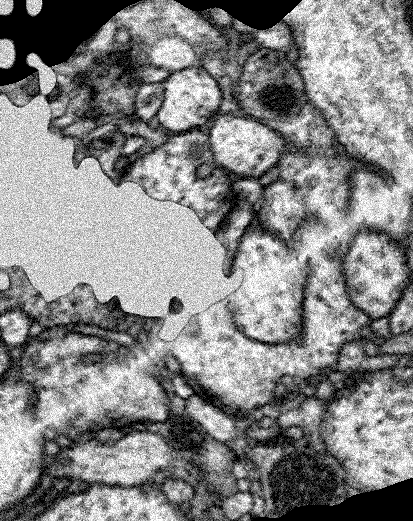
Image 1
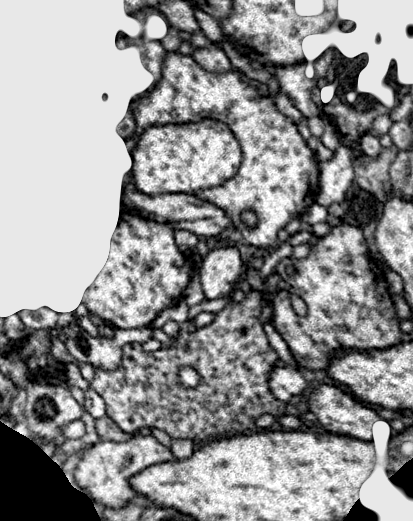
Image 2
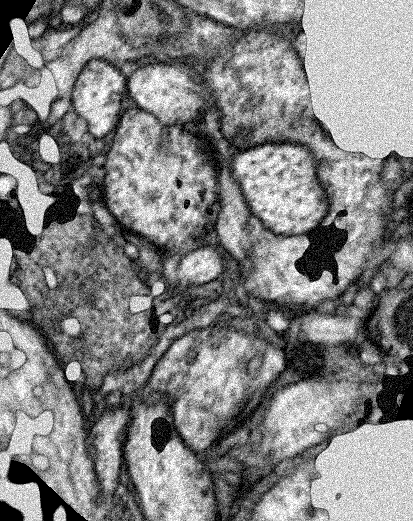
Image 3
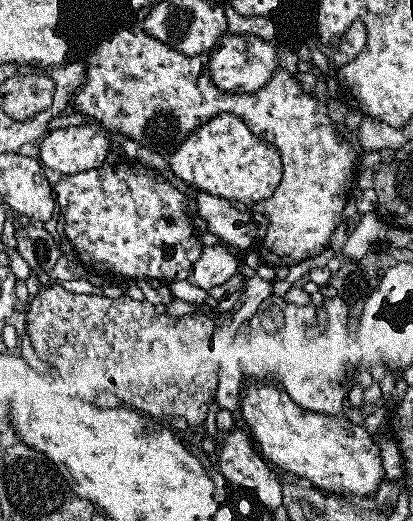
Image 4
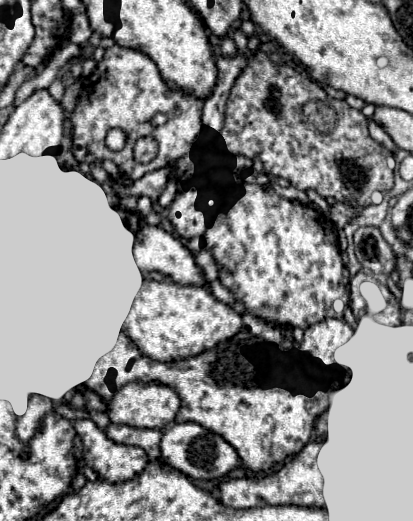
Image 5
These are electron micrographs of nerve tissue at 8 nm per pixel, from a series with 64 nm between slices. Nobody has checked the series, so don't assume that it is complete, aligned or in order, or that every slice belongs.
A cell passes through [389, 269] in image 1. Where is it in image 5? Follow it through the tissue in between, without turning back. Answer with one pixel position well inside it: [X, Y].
[143, 405]

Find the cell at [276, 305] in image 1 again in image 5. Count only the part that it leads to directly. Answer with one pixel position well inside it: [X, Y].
[171, 323]

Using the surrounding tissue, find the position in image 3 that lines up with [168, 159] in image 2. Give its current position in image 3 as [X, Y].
[274, 173]

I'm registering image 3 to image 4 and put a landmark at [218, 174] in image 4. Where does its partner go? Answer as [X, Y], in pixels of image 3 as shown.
[261, 191]

